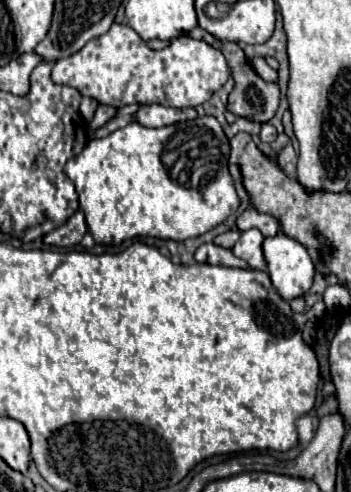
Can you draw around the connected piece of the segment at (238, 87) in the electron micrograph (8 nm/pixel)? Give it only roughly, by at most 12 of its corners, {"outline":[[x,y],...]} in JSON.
{"outline":[[236,43],[222,45],[234,89],[228,111],[266,123],[278,109],[278,83],[252,69]]}

